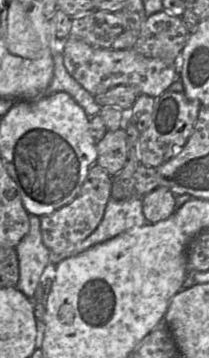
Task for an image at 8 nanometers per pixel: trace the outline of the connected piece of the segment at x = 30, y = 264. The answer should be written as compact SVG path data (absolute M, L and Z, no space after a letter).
M30 215L28 233L16 246L19 261L17 287L29 299L33 299L42 273L51 263L51 252L42 239L40 217Z

